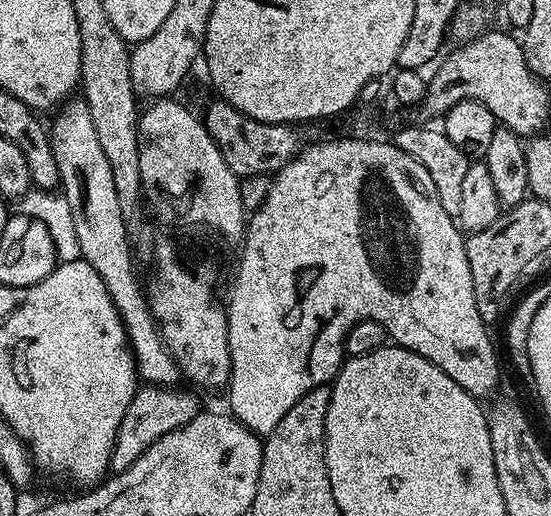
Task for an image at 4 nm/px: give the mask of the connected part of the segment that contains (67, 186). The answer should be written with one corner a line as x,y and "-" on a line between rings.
81,98
68,99
54,116
55,121
49,124
51,149
57,158
63,197
69,202
69,210
73,210
73,222
77,222
81,259
101,274
101,282
105,282
105,290
109,290
109,298
113,298
113,306
117,306
127,343
131,345
131,355
135,357
138,379
143,384
178,385
181,380
179,367
163,344
159,326
147,305
144,285
141,280
139,284
135,277
135,264
131,261
133,245
113,186
113,170
101,151
101,142
97,142
97,130
93,130
93,118
89,118
87,103

